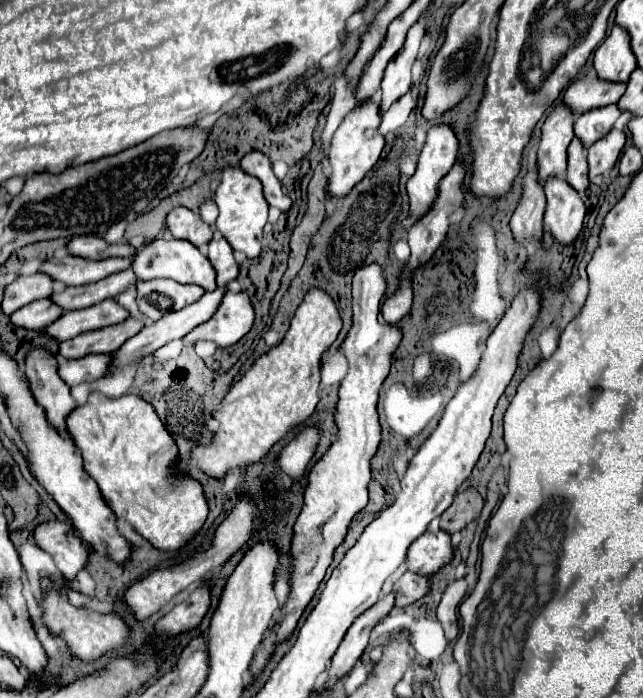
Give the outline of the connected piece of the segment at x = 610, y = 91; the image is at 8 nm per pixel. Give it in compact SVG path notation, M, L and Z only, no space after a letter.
M582 76L568 84L564 92L564 104L572 106L576 114L582 114L598 106L616 104L624 90L626 90L624 82L610 82L598 76Z

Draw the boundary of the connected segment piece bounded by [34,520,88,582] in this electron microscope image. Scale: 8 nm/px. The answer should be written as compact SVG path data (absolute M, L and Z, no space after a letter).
M58 520L40 524L34 530L34 538L44 552L52 554L56 568L68 582L72 582L76 574L88 566L88 552L82 540L74 534L72 524Z

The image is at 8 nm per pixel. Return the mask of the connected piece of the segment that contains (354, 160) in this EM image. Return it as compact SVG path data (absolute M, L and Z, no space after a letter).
M374 98L358 102L344 118L340 128L334 132L332 146L330 146L330 164L332 164L332 176L328 178L328 192L330 196L344 196L356 182L360 182L372 166L378 162L380 152L384 148L384 136L380 134L380 102Z

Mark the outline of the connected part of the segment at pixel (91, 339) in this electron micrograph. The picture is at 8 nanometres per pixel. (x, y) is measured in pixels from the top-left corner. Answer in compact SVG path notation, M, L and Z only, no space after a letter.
M128 318L122 324L114 324L94 332L84 332L72 340L62 342L58 354L64 358L82 358L86 354L116 352L128 338L136 336L142 328L144 328L142 320Z

